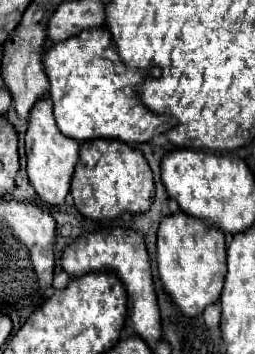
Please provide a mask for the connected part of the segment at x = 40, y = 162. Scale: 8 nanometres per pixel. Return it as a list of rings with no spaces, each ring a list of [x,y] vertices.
[[[49,99],[37,101],[37,107],[33,107],[29,117],[29,127],[25,135],[25,153],[27,153],[27,173],[29,181],[39,195],[39,199],[47,205],[63,205],[69,183],[73,177],[73,169],[79,161],[79,143],[73,143],[73,139],[65,139],[57,131],[57,123],[53,119],[53,107],[49,107]]]

